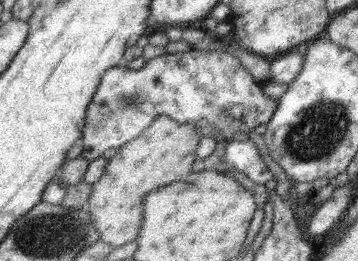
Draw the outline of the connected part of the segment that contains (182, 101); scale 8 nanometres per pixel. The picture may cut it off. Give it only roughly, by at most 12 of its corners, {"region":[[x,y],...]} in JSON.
{"region":[[191,50],[101,75],[83,159],[158,116],[231,140],[278,99],[237,57]]}

